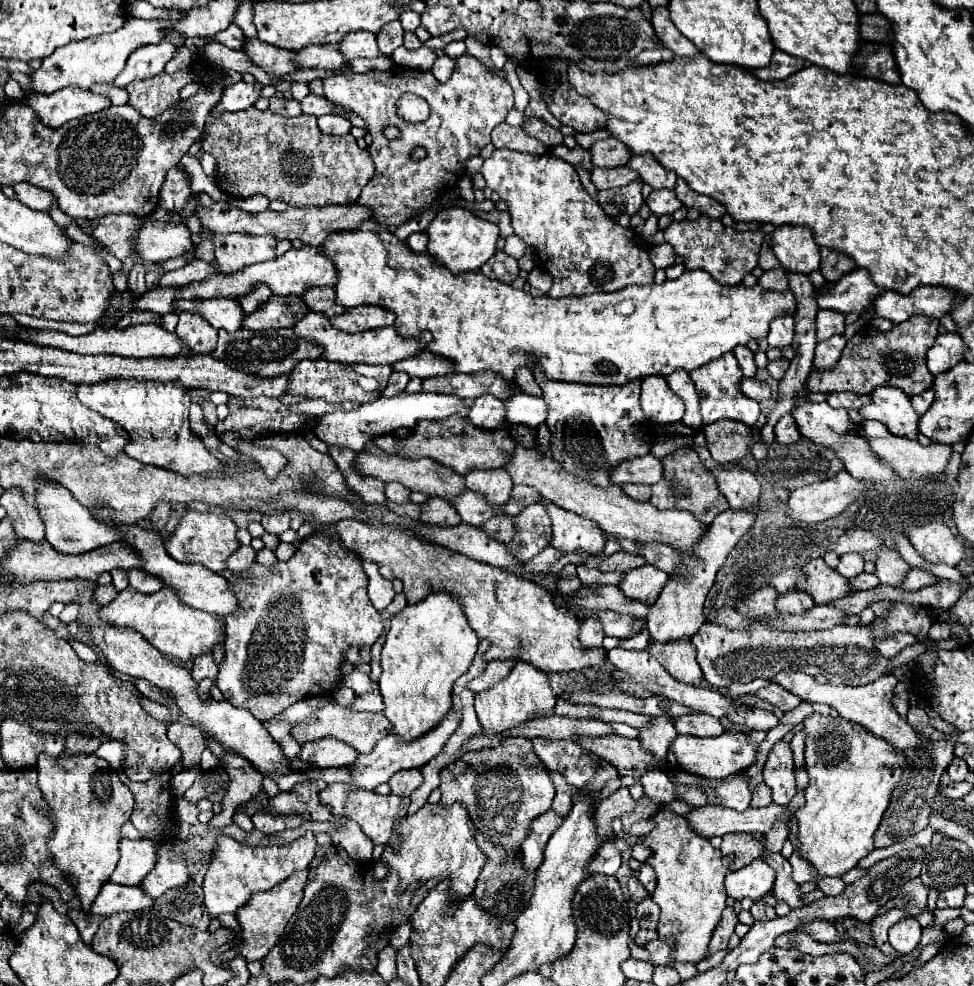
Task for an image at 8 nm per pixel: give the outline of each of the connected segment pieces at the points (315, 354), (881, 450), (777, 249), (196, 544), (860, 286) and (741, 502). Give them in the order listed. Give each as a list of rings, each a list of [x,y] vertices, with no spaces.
[[[280,328],[280,330],[266,330],[266,332],[252,332],[252,330],[238,330],[234,334],[220,330],[218,346],[212,352],[214,358],[224,360],[230,368],[240,368],[246,374],[256,374],[262,378],[272,378],[280,374],[288,374],[298,362],[308,360],[308,358],[320,358],[322,350],[318,346],[310,346],[310,342],[302,342],[290,328]]]
[[[866,420],[860,428],[860,434],[870,442],[870,446],[874,448],[874,452],[894,468],[896,474],[900,474],[902,478],[936,478],[940,474],[946,472],[948,460],[952,456],[952,448],[946,444],[932,444],[932,446],[922,446],[918,440],[910,440],[910,438],[900,438],[894,436],[886,430],[886,426],[882,426],[880,422],[874,420]]]
[[[780,226],[772,238],[772,250],[782,268],[790,272],[810,274],[818,270],[820,246],[814,242],[810,228],[806,226]]]
[[[186,508],[178,518],[176,530],[164,540],[164,546],[166,552],[178,562],[196,562],[212,572],[220,572],[226,568],[226,558],[240,546],[236,540],[236,530],[236,524],[226,514],[194,512]]]
[[[856,268],[850,274],[846,274],[842,280],[838,280],[834,284],[834,288],[828,290],[828,294],[820,294],[818,296],[818,306],[826,308],[826,310],[836,310],[840,314],[850,314],[850,312],[862,314],[862,310],[870,310],[870,302],[874,298],[878,298],[878,294],[882,294],[882,292],[884,292],[884,288],[876,286],[870,280],[870,276],[868,276],[868,272],[864,268]]]
[[[746,468],[712,470],[720,492],[732,510],[756,510],[760,504],[760,484]]]

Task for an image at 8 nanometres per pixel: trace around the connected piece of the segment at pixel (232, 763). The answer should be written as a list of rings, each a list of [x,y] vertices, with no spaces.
[[[226,752],[220,758],[220,766],[228,772],[230,778],[227,793],[222,801],[223,810],[216,817],[213,816],[207,827],[200,828],[201,831],[204,831],[202,829],[222,830],[231,825],[237,807],[258,795],[262,788],[264,775],[254,770],[246,758],[234,752]]]

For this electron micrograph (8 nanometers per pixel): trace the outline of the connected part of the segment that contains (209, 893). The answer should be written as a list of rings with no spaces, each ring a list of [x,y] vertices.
[[[306,832],[306,836],[284,844],[284,846],[246,846],[230,838],[228,834],[218,834],[218,842],[212,852],[210,868],[204,876],[204,904],[208,908],[210,918],[218,914],[236,914],[240,906],[244,906],[254,892],[270,890],[272,886],[284,882],[294,870],[308,868],[316,852],[314,832]]]

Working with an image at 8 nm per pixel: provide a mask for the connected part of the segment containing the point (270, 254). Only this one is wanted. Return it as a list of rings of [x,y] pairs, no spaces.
[[[214,234],[214,254],[220,272],[230,274],[242,270],[244,266],[266,262],[274,258],[276,238],[270,236],[250,236],[250,234]]]

